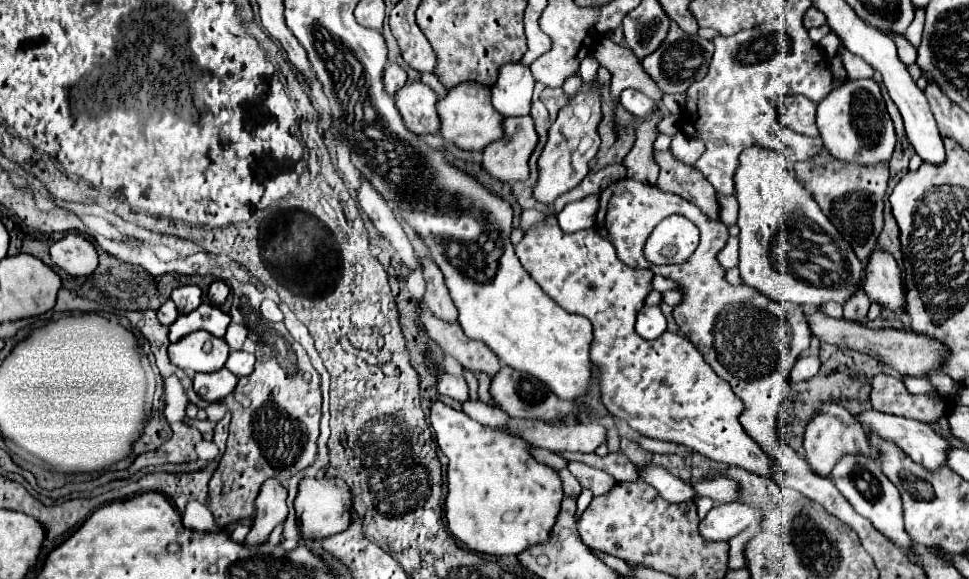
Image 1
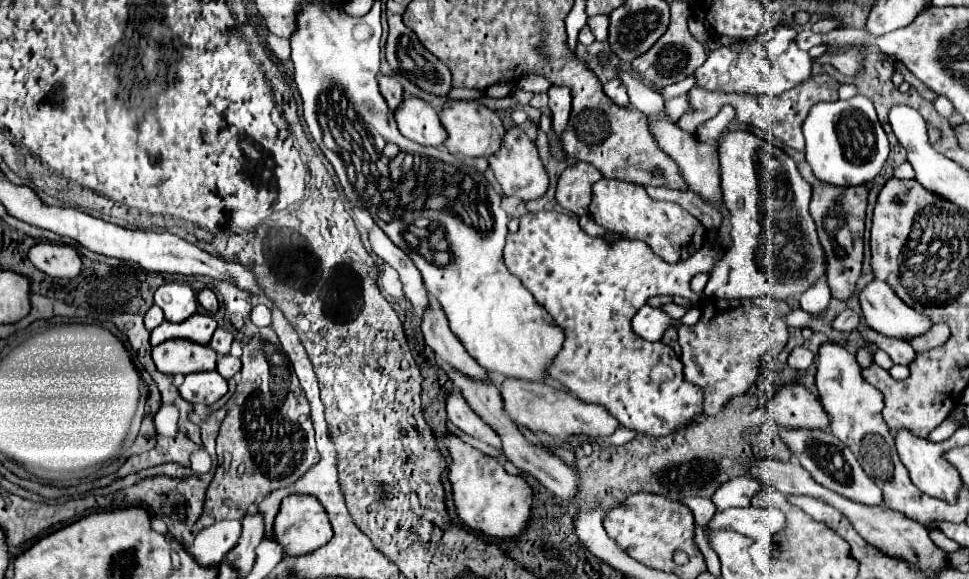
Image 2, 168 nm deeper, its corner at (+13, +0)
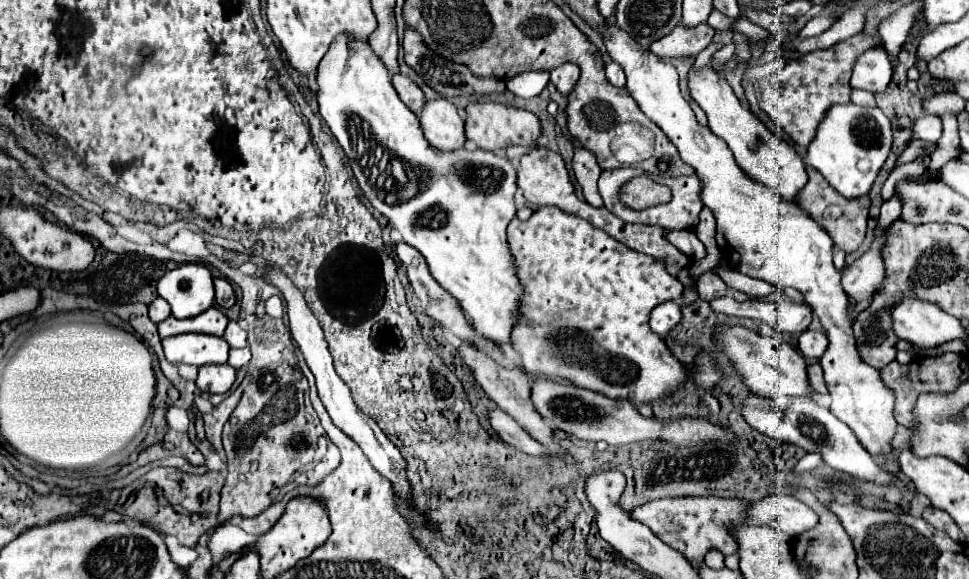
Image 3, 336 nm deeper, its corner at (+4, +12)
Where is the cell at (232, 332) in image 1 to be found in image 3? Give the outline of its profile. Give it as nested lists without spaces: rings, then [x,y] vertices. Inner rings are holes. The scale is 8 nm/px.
[[[229,321],[229,325],[227,325],[227,329],[225,329],[225,341],[231,345],[231,347],[245,347],[247,345],[247,333],[245,333],[245,329],[241,327],[241,323],[239,321]]]

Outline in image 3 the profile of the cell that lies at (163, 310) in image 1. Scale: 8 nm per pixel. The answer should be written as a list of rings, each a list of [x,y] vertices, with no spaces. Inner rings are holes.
[[[157,297],[151,305],[149,305],[149,317],[153,323],[161,323],[163,319],[167,319],[171,315],[171,307],[163,297]]]

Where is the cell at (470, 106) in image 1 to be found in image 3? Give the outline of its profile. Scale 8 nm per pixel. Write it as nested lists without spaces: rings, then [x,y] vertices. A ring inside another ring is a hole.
[[[473,101],[465,107],[465,137],[467,141],[471,141],[475,147],[485,149],[485,151],[499,151],[505,149],[509,145],[523,145],[529,147],[537,141],[541,127],[539,127],[539,119],[525,111],[525,109],[517,109],[511,105],[503,105],[503,103],[495,103],[495,101]]]

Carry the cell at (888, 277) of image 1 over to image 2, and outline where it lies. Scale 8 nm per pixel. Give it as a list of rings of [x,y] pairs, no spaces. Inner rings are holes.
[[[872,281],[860,293],[860,305],[866,325],[886,337],[908,341],[932,329],[932,321],[896,297],[884,281]]]

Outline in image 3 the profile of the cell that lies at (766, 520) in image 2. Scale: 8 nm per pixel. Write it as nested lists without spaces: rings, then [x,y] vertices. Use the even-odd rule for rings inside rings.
[[[769,495],[749,503],[749,521],[755,525],[769,525],[783,531],[787,537],[795,537],[817,525],[817,515],[811,507],[791,495]]]

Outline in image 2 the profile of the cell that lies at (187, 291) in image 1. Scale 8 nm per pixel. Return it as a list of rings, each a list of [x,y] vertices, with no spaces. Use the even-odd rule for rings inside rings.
[[[166,283],[156,289],[154,303],[164,311],[164,319],[170,323],[182,323],[198,309],[196,293],[188,283]]]

